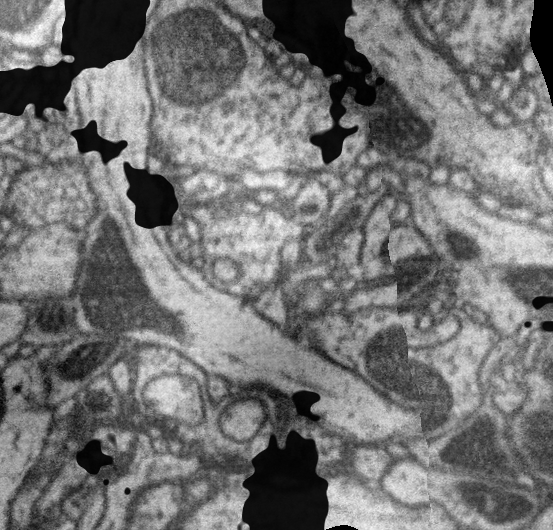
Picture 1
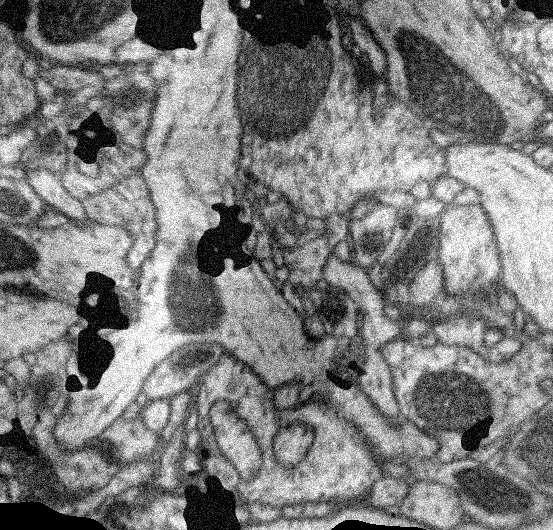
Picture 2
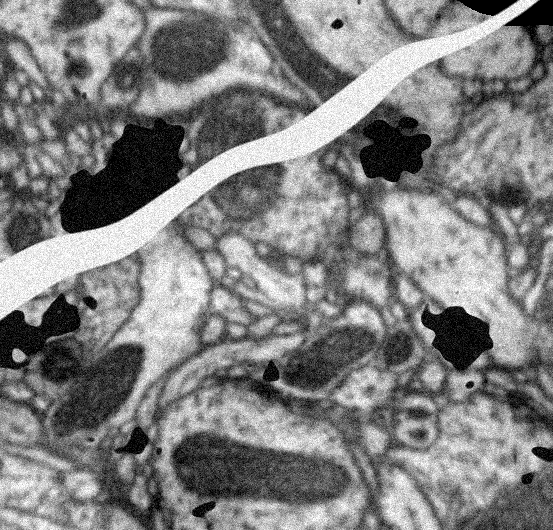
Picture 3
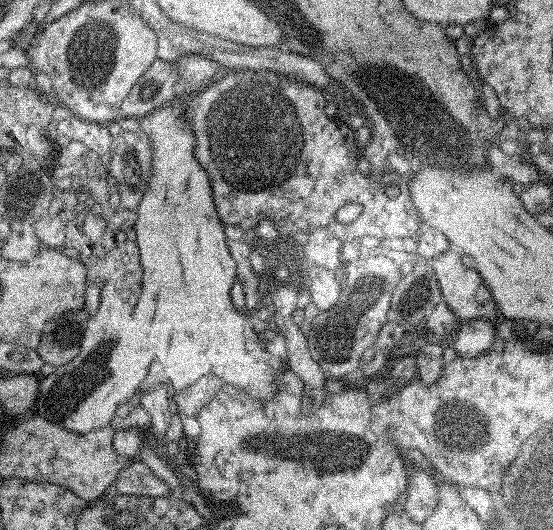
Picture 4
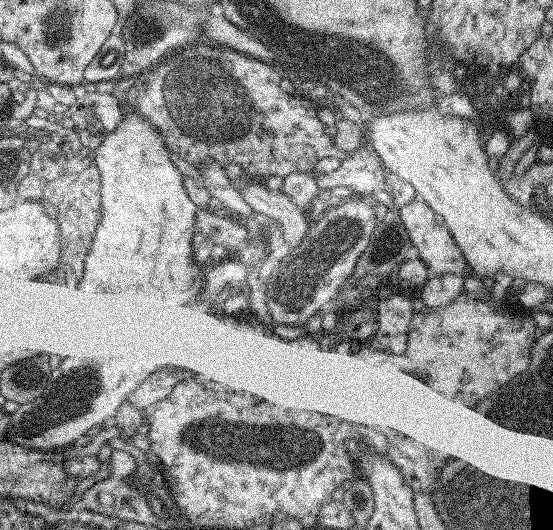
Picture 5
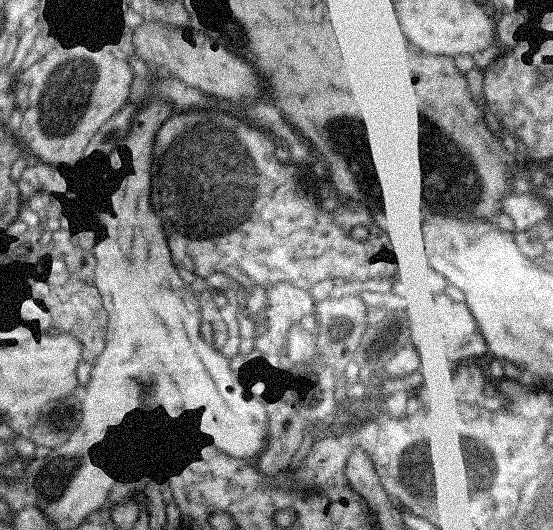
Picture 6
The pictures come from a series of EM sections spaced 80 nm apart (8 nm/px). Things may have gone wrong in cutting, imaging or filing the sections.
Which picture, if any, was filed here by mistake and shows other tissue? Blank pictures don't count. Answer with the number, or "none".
none

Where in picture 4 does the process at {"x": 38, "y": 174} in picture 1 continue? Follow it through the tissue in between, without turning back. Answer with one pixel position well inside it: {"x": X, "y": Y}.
{"x": 118, "y": 273}

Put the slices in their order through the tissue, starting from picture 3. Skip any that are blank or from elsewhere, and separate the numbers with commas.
3, 5, 4, 6, 2, 1

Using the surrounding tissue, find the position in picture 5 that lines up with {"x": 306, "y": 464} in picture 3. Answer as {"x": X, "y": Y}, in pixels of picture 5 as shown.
{"x": 291, "y": 434}

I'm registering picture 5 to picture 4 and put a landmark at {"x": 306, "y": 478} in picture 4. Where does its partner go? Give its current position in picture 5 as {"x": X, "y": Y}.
{"x": 258, "y": 470}

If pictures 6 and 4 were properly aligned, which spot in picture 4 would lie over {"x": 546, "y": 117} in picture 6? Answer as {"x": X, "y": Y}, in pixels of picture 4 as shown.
{"x": 540, "y": 84}

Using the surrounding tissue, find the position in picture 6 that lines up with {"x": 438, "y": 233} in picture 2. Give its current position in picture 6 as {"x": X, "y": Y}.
{"x": 407, "y": 326}

